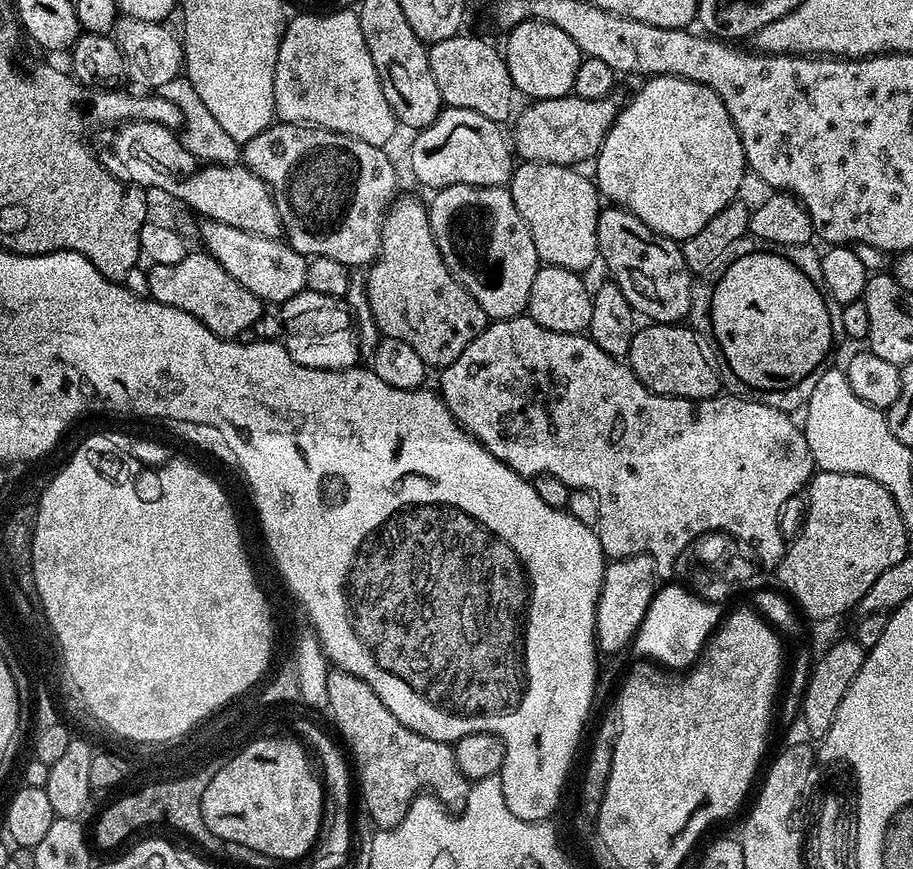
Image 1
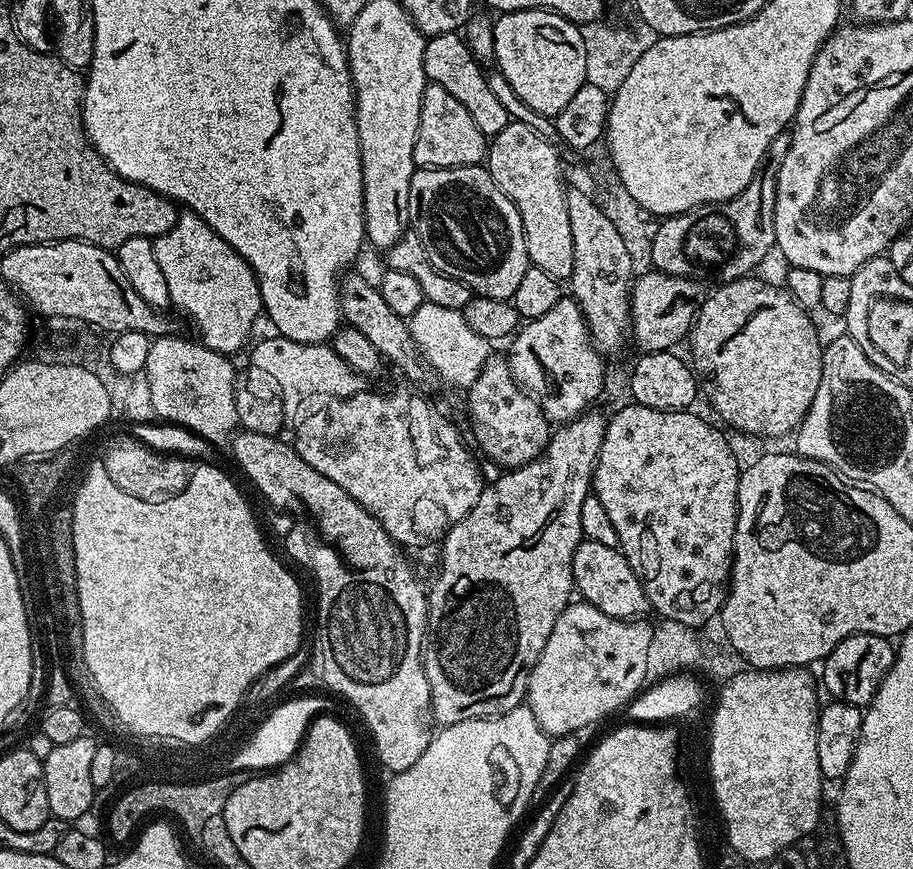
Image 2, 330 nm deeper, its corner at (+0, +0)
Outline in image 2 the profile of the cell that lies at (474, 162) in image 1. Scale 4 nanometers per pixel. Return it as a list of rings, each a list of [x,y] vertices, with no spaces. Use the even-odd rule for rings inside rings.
[[[425,83],[418,118],[418,134],[414,138],[414,162],[417,168],[461,168],[467,164],[480,164],[485,156],[486,137],[482,130],[478,130],[474,118],[470,118],[466,106],[462,106],[462,102],[458,102],[458,98],[451,96],[447,90],[442,90],[442,86]]]

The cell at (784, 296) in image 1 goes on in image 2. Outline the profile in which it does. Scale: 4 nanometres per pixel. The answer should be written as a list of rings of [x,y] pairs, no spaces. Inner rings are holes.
[[[755,278],[742,280],[730,280],[719,285],[717,292],[709,291],[705,295],[701,305],[696,309],[696,322],[692,326],[690,341],[692,340],[692,356],[690,364],[700,381],[699,391],[712,403],[712,408],[731,427],[730,429],[742,432],[746,435],[754,435],[763,438],[770,436],[784,436],[795,433],[799,428],[804,416],[810,410],[814,402],[815,394],[818,393],[818,386],[822,379],[823,354],[825,345],[820,342],[820,336],[816,333],[816,324],[811,320],[809,313],[802,305],[792,297],[787,288],[783,286],[770,286],[766,282]]]

